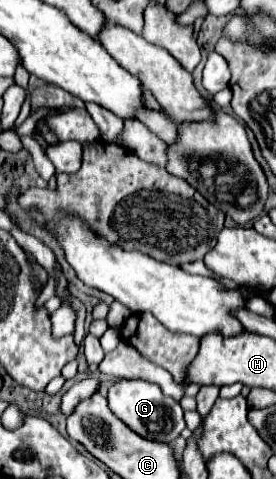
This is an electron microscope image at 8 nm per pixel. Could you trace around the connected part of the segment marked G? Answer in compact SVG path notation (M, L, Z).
M142 379L116 381L108 389L108 407L124 425L128 425L134 433L138 433L140 437L150 439L150 441L172 443L182 433L182 429L186 427L184 411L180 407L180 403L174 401L172 397L166 397L158 389L158 385L142 381Z

